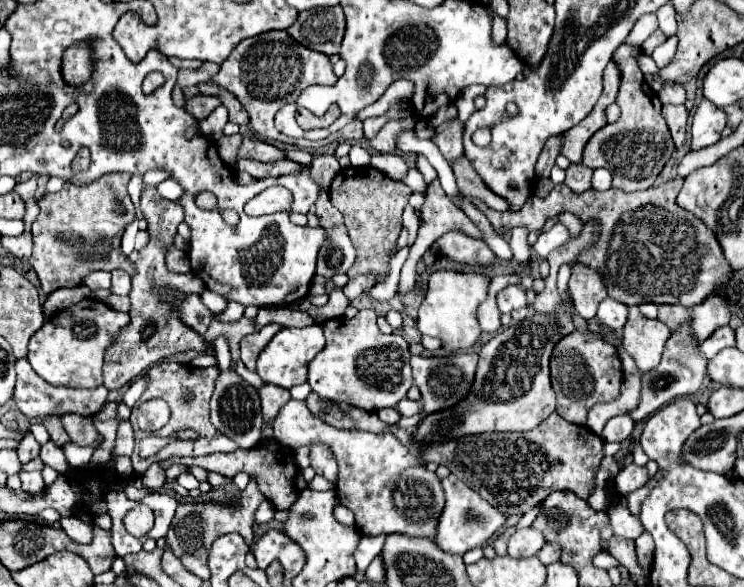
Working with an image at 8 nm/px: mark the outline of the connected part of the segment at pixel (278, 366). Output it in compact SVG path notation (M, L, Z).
M305 326L305 328L281 328L271 342L263 348L257 358L257 374L263 382L275 384L281 388L293 388L307 380L309 362L325 348L325 336L321 326Z

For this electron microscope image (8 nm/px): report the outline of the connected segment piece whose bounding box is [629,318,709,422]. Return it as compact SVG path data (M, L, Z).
M689 318L685 324L681 324L677 330L671 332L667 346L663 350L663 360L659 362L659 366L655 370L649 370L647 374L643 374L643 378L641 378L641 402L629 414L635 422L641 418L647 418L651 412L659 410L661 406L669 404L675 398L693 396L701 388L709 360L703 356L697 338L691 332L691 322L693 322L693 318Z

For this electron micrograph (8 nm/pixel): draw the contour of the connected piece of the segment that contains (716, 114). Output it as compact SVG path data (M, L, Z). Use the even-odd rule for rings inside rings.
M703 98L697 106L697 112L693 116L693 128L691 128L691 148L699 150L703 146L711 146L721 138L721 130L727 126L727 114L719 106L715 106L711 100Z

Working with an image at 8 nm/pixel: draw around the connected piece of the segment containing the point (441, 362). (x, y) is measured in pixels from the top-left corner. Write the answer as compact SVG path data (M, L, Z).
M453 354L443 358L425 358L425 356L411 356L411 370L413 370L413 384L421 390L423 410L435 412L459 402L467 390L471 388L473 376L477 366L477 354Z

